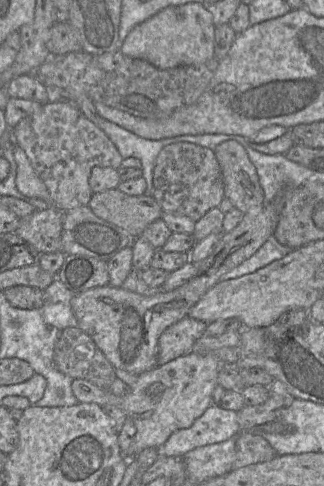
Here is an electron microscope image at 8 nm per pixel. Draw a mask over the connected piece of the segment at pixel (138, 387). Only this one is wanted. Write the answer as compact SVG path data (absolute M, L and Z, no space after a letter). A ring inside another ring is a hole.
M191 352L139 374L136 383L124 396L116 396L110 390L103 390L82 379L73 379L71 389L78 402L113 405L122 409L135 425L134 455L138 455L146 448L161 447L173 432L189 428L212 405L221 364L212 355Z

